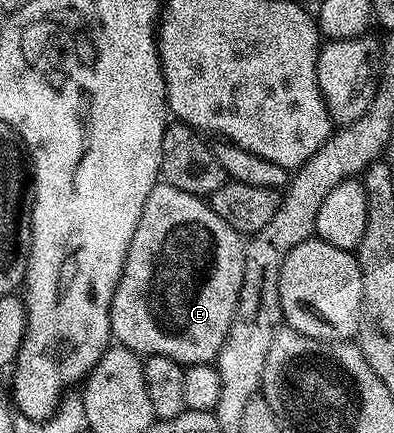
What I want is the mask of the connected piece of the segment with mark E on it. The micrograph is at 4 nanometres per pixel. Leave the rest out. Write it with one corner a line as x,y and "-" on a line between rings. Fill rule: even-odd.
159,181
147,193
147,205
143,205
143,213
139,217
139,225
135,225
135,237
131,237
131,249
127,249
127,261
123,265
123,273
119,277
119,285
113,294
111,309
109,310
109,329
112,338
118,344
142,357
162,355
171,357
176,363
188,365
190,363
213,363
219,349
223,349
223,341
231,329
231,321
235,317
235,309
239,301
239,289
243,285
243,265
245,264
246,240
219,213
215,213
202,196
192,195
183,189
175,189
175,185

